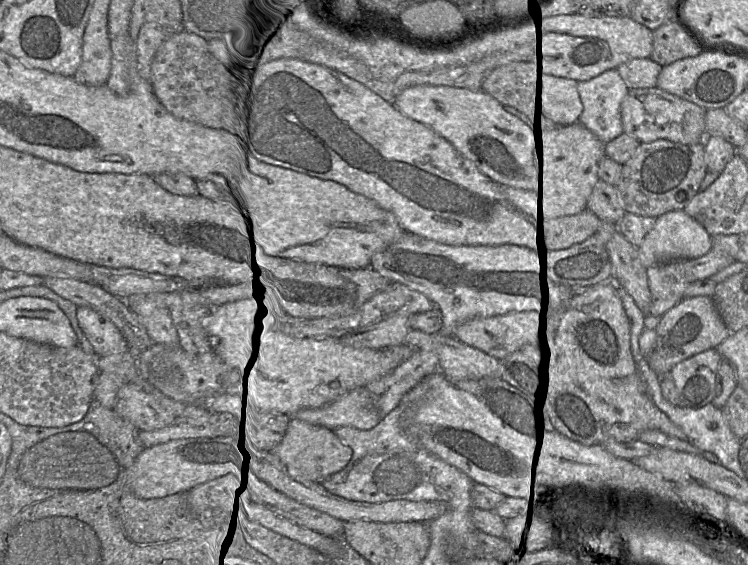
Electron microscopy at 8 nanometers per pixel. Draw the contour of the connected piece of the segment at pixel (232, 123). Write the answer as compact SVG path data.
M181 31L160 46L151 65L153 91L174 117L230 133L254 131L251 84L230 75L200 36Z

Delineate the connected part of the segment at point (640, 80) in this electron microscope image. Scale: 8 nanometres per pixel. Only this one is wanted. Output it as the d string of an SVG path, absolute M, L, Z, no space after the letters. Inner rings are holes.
M635 58L620 64L617 68L630 89L657 86L662 66L649 58Z

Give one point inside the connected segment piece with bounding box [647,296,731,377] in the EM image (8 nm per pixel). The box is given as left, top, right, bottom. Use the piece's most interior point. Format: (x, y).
(693, 325)

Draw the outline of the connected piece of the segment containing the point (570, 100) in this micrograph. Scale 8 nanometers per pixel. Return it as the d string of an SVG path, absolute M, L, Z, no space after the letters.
M540 68L536 88L542 103L563 124L579 123L584 111L579 81L553 76Z

